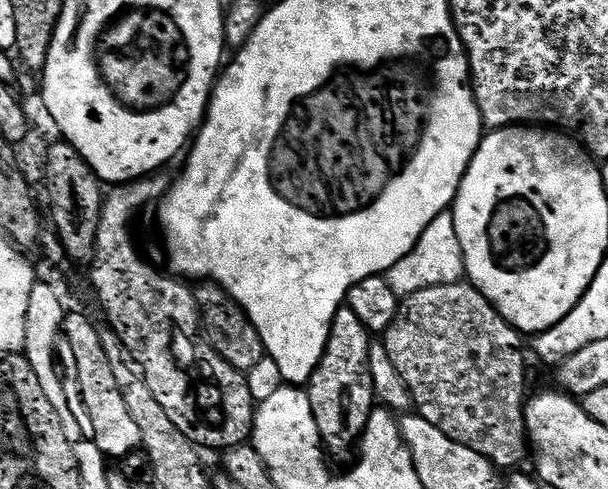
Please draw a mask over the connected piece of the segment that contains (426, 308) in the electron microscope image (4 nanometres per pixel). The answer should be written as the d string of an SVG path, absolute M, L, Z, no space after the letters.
M460 281L450 283L449 285L437 285L433 289L421 289L421 293L413 293L406 296L399 304L399 312L393 321L393 325L389 325L389 329L382 336L381 342L385 345L385 349L388 350L389 358L394 368L397 369L397 373L401 375L401 379L411 391L414 410L422 419L429 421L429 425L437 425L437 429L441 429L441 433L453 437L453 441L457 441L461 445L481 453L481 457L488 459L496 469L504 469L503 467L515 469L518 468L515 466L526 455L527 458L529 455L529 436L525 414L525 396L528 394L527 363L523 360L523 347L525 351L525 339L524 343L523 339L524 336L516 331L511 324L502 319L498 309L476 287L472 287L470 282Z

